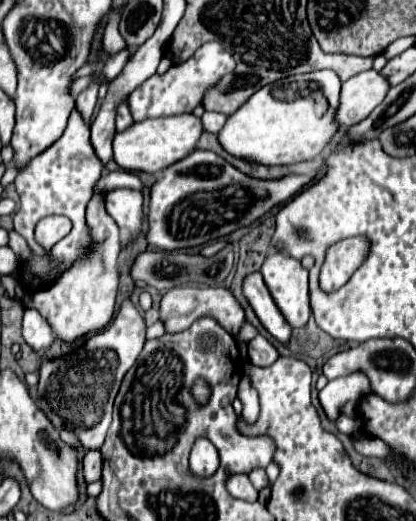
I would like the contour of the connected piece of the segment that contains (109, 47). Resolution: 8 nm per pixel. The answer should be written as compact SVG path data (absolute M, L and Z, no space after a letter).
M118 16L114 20L108 20L106 30L104 30L104 46L106 46L106 52L110 52L110 56L116 54L118 50L126 48L126 42L118 32L118 20L120 20Z

